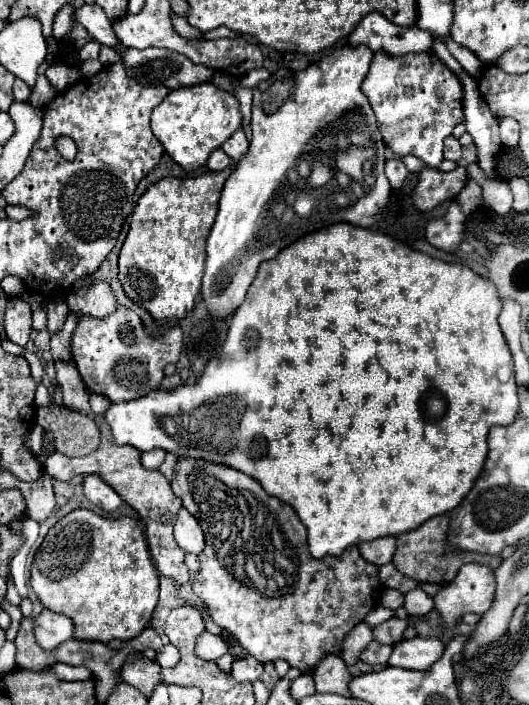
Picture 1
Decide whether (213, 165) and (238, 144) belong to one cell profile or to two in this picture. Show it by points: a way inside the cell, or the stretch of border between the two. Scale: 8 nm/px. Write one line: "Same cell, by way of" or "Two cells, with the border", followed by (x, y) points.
Two cells, with the border (221, 148), (224, 150), (224, 153), (226, 153), (226, 155), (229, 155), (233, 159), (234, 163)

